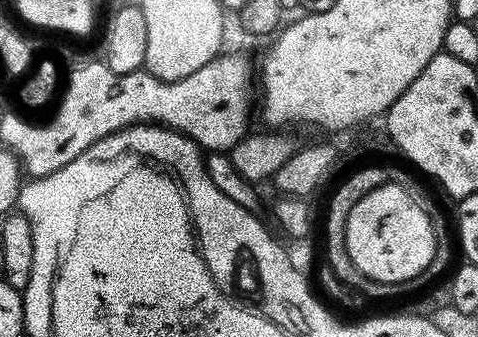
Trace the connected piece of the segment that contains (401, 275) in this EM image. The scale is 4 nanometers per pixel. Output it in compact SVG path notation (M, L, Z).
M397 184L381 186L368 192L368 196L364 196L348 216L348 256L352 256L352 264L356 264L361 274L377 282L410 282L420 277L434 262L434 253L438 250L434 226L425 208L410 192L407 187Z

